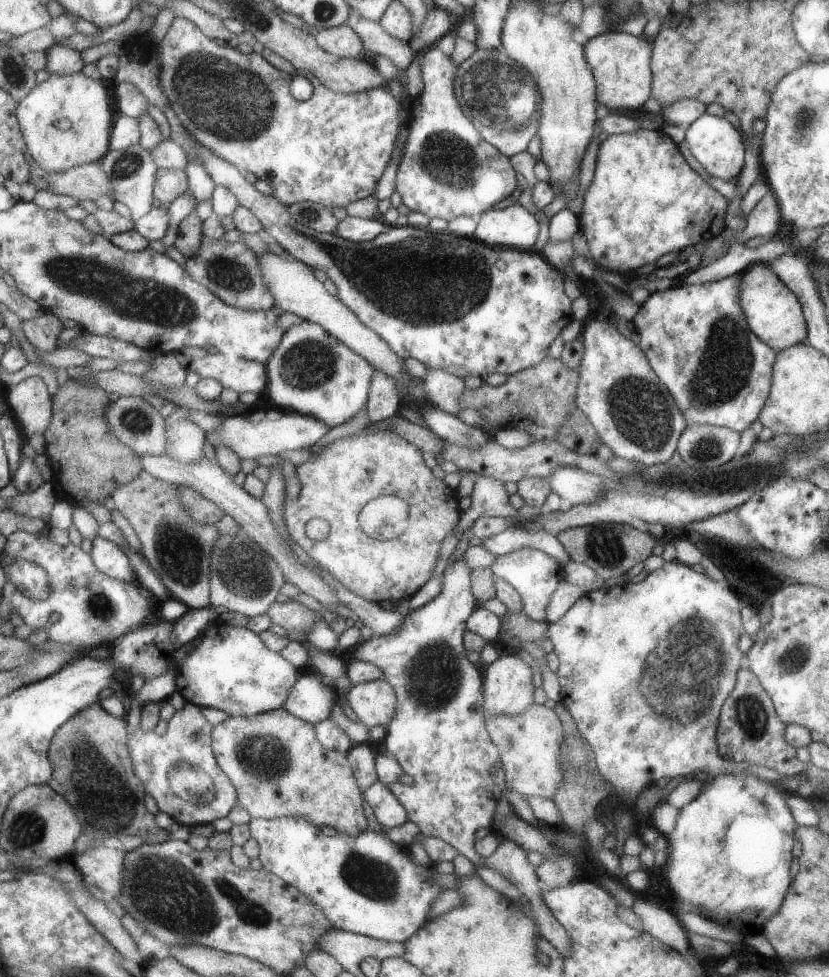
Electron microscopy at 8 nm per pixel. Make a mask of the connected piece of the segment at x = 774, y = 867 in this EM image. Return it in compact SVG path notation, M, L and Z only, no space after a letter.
M740 773L717 775L705 782L705 784L704 790L699 793L697 798L694 798L691 802L688 802L685 806L680 808L675 828L666 838L668 844L668 860L666 861L667 882L669 882L673 896L678 903L693 905L706 919L712 920L718 925L736 930L742 935L761 935L763 925L780 907L792 881L791 872L789 872L789 864L791 864L792 858L791 846L793 846L794 828L798 820L796 820L791 812L787 794L779 789L777 785L769 781L762 781L752 775Z

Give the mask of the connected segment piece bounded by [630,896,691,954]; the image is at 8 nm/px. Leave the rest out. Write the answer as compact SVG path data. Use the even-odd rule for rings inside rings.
M636 896L630 909L637 916L645 932L653 938L660 940L665 946L674 948L681 954L691 951L687 940L688 932L669 910Z

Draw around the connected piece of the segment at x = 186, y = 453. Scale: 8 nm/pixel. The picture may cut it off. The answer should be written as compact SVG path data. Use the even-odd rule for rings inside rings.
M175 407L163 421L165 454L180 463L194 463L203 457L204 432L188 418L188 410Z

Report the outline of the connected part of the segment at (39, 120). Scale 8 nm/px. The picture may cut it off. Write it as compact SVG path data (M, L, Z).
M81 72L70 75L51 73L47 80L37 83L17 103L16 117L27 152L34 163L45 172L60 173L74 166L99 161L109 151L113 100L101 79L87 78Z

